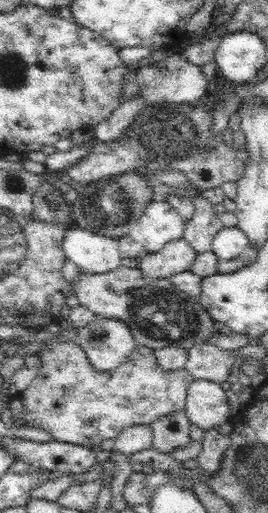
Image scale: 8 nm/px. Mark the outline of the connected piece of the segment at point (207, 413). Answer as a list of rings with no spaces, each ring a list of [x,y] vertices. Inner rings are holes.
[[[194,380],[187,389],[184,412],[191,425],[207,431],[231,419],[226,386],[210,380]]]

